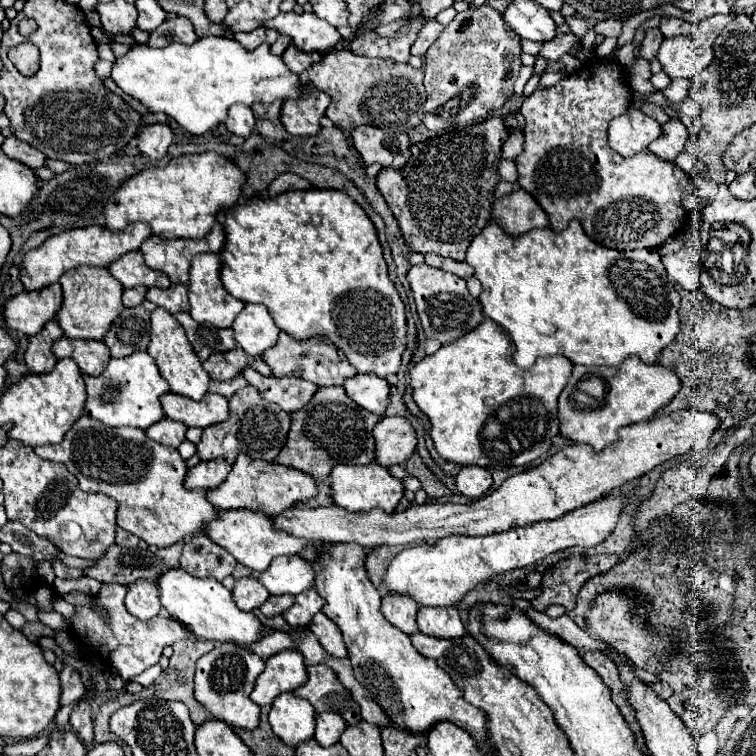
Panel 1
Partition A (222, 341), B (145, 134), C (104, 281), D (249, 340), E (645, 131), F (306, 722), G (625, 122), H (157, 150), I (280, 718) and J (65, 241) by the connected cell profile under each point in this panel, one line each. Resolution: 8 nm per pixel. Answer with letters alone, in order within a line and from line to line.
A
B H
C
D
E G
F I
J

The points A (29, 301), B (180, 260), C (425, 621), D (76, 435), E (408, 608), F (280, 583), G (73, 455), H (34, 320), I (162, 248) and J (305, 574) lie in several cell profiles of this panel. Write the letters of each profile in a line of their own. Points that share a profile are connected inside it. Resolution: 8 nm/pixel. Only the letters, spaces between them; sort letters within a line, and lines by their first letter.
A H
B I
C
D G
E
F J

